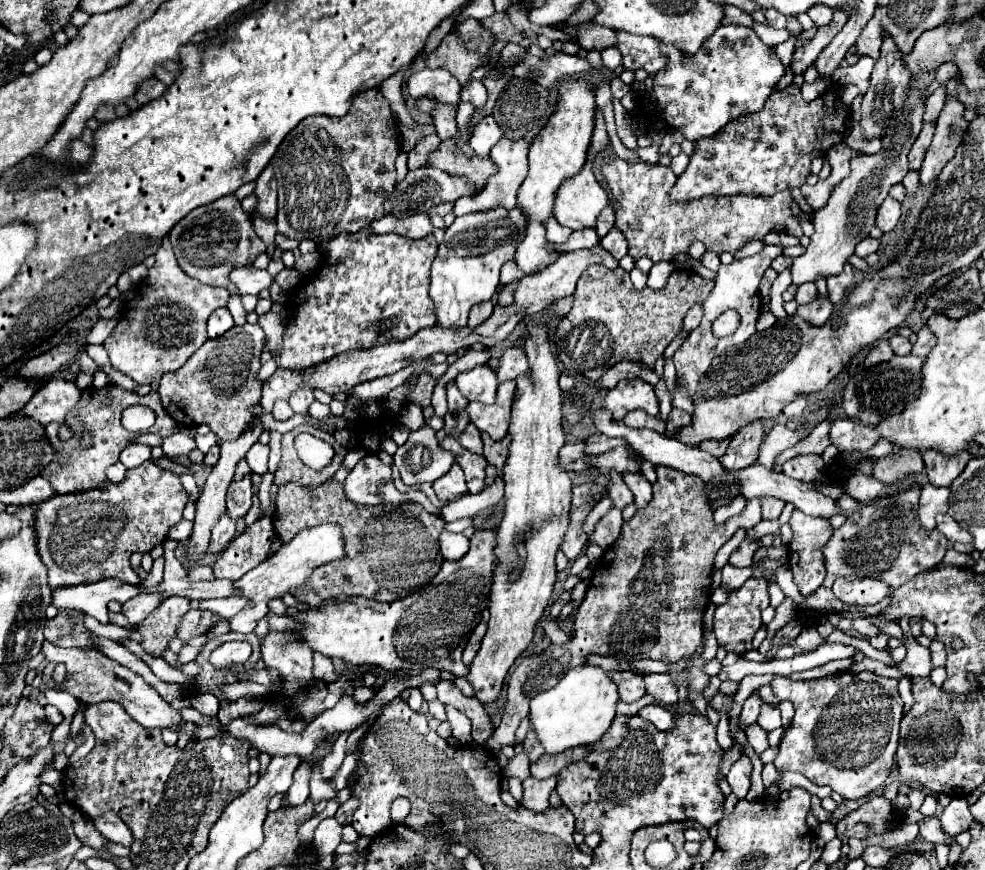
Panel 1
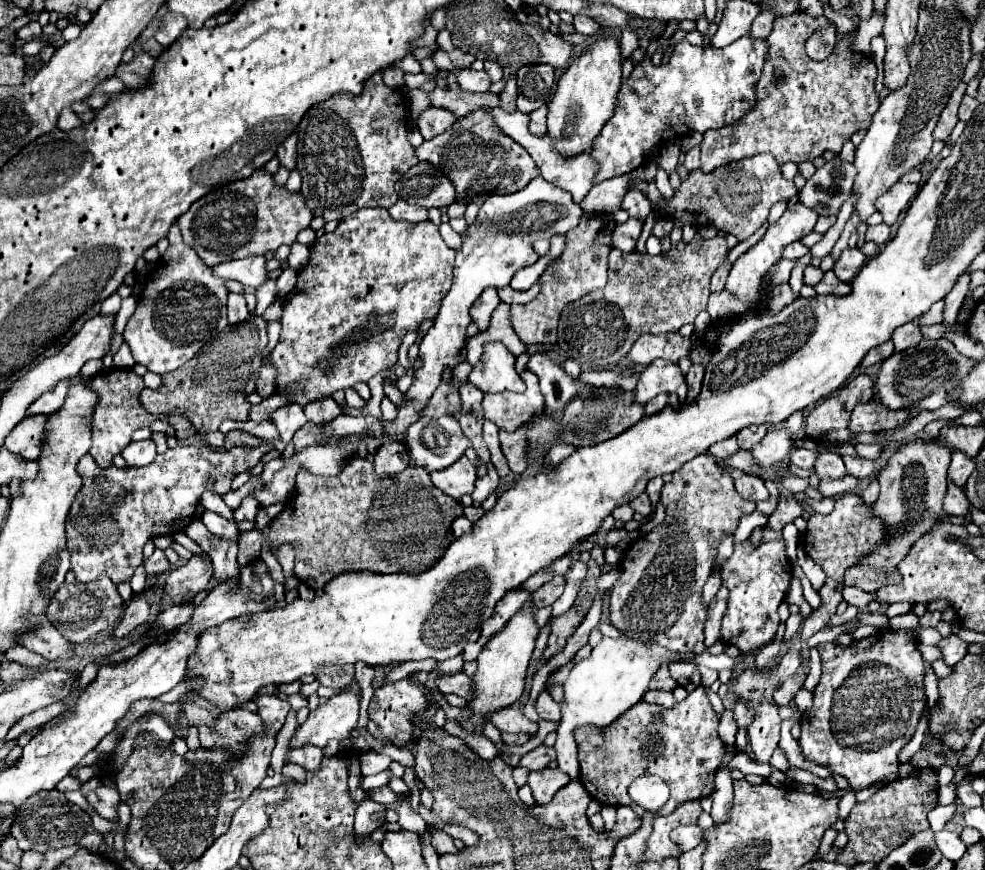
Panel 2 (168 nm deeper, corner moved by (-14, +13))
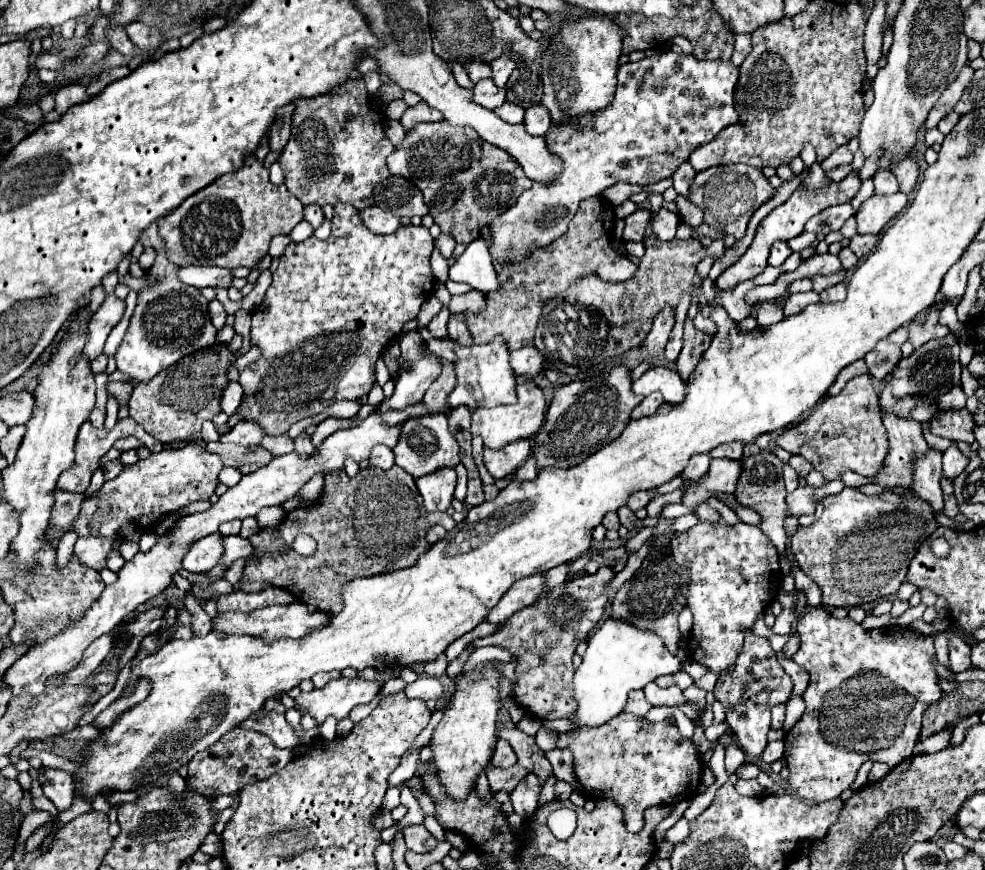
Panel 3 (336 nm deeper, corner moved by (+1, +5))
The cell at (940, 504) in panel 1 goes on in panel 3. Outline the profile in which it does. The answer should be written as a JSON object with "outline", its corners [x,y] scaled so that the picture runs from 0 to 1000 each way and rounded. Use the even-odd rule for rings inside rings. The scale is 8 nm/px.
{"outline":[[[966,507],[966,511],[958,518],[958,546],[969,553],[975,544],[979,544],[981,537],[983,537],[983,525],[973,516],[971,507]]]}

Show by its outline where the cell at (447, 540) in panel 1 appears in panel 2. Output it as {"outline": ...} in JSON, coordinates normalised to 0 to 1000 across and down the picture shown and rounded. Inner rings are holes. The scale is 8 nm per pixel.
{"outline":[[[468,592],[468,594],[464,594],[464,597],[460,599],[460,615],[462,615],[462,617],[478,615],[478,610],[480,610],[480,599],[476,599],[472,592]]]}

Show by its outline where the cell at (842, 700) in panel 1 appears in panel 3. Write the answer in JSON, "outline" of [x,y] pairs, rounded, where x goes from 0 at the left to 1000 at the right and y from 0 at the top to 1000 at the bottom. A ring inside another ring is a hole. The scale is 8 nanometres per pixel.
{"outline":[[[839,700],[818,702],[810,714],[808,725],[814,732],[814,744],[804,757],[820,771],[822,785],[814,799],[818,817],[796,849],[796,872],[802,884],[800,902],[812,918],[837,923],[853,916],[853,911],[867,900],[877,875],[893,875],[902,882],[910,882],[922,872],[934,847],[936,820],[958,797],[954,792],[954,776],[948,769],[950,746],[944,730],[934,730],[922,721],[910,718],[877,723],[863,709],[847,711]]]}

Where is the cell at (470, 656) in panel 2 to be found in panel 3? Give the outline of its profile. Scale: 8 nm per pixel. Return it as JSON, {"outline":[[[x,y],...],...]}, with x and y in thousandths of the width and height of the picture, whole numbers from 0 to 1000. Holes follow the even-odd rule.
{"outline":[[[573,647],[573,649],[569,649],[569,652],[560,654],[560,656],[554,656],[554,672],[552,672],[550,684],[554,684],[564,672],[573,670],[573,666],[577,666],[577,659],[579,659],[579,649],[577,647]]]}

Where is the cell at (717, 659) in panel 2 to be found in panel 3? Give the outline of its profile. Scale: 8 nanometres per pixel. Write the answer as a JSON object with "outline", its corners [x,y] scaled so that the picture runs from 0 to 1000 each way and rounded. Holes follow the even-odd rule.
{"outline":[[[617,711],[599,732],[593,760],[583,776],[587,817],[579,826],[587,829],[589,836],[609,836],[631,820],[640,794],[654,792],[666,778],[686,774],[690,769],[690,760],[674,744],[668,730],[662,730],[662,725],[650,725],[631,711]]]}

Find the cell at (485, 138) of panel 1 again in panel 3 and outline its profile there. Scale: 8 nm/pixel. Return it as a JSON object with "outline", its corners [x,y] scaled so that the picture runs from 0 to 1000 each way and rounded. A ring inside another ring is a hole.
{"outline":[[[514,54],[514,59],[506,68],[502,68],[497,72],[497,77],[499,77],[499,91],[502,91],[502,95],[506,100],[512,100],[514,93],[516,93],[516,89],[518,89],[518,84],[524,79],[524,72],[518,68],[516,54]]]}

